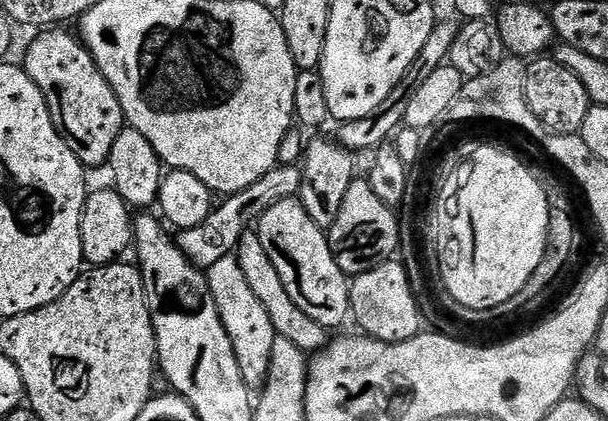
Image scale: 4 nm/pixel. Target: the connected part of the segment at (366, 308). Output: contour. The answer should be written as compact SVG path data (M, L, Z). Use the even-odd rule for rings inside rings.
M388 262L354 277L351 280L350 315L353 320L355 316L356 322L359 323L360 333L386 344L405 342L419 335L421 331L419 301L411 288L407 271L403 269L402 263Z

